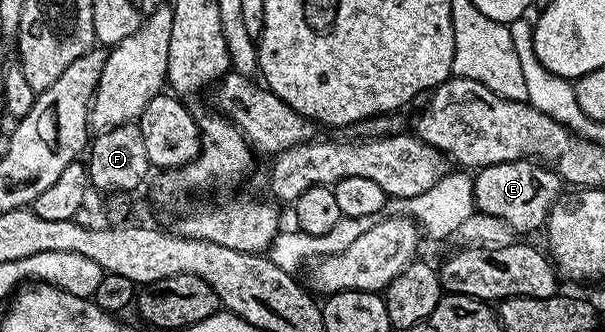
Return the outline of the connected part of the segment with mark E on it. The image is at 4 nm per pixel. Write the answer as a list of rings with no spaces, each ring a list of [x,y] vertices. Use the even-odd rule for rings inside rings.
[[[530,159],[490,165],[478,170],[473,180],[476,210],[501,219],[516,234],[531,233],[534,229],[542,230],[551,209],[565,189],[565,182],[558,173]]]

